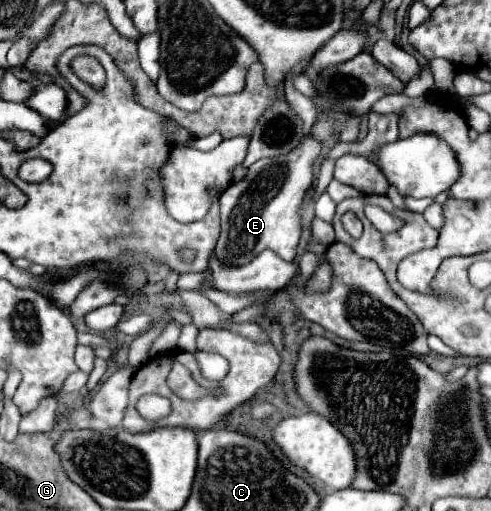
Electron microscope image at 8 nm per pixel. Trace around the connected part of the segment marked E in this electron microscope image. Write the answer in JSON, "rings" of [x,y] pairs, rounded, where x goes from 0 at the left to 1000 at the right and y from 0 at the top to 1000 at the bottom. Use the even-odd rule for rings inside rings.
{"rings":[[[625,272],[580,307],[532,311],[515,319],[491,354],[470,358],[466,370],[454,374],[446,389],[450,464],[434,491],[450,515],[487,523],[540,487],[560,491],[576,511],[593,511],[601,503],[601,483],[613,464],[609,401],[637,358],[637,315],[650,307],[650,295],[654,284],[642,272]]]}

